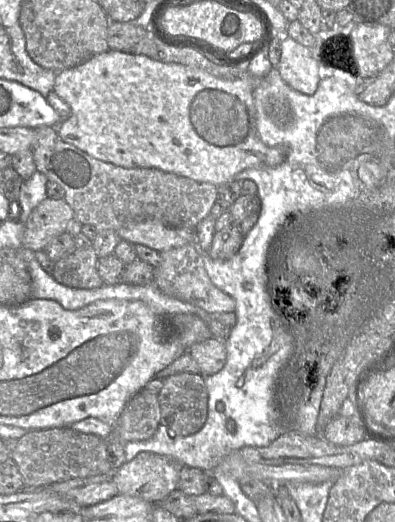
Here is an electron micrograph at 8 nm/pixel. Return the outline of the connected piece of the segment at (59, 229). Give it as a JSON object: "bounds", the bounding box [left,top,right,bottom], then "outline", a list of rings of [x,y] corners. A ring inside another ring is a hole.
{"bounds":[22,196,75,251],"outline":[[[47,196],[31,212],[26,221],[22,245],[33,251],[43,251],[56,236],[71,230],[75,214],[64,199]]]}

